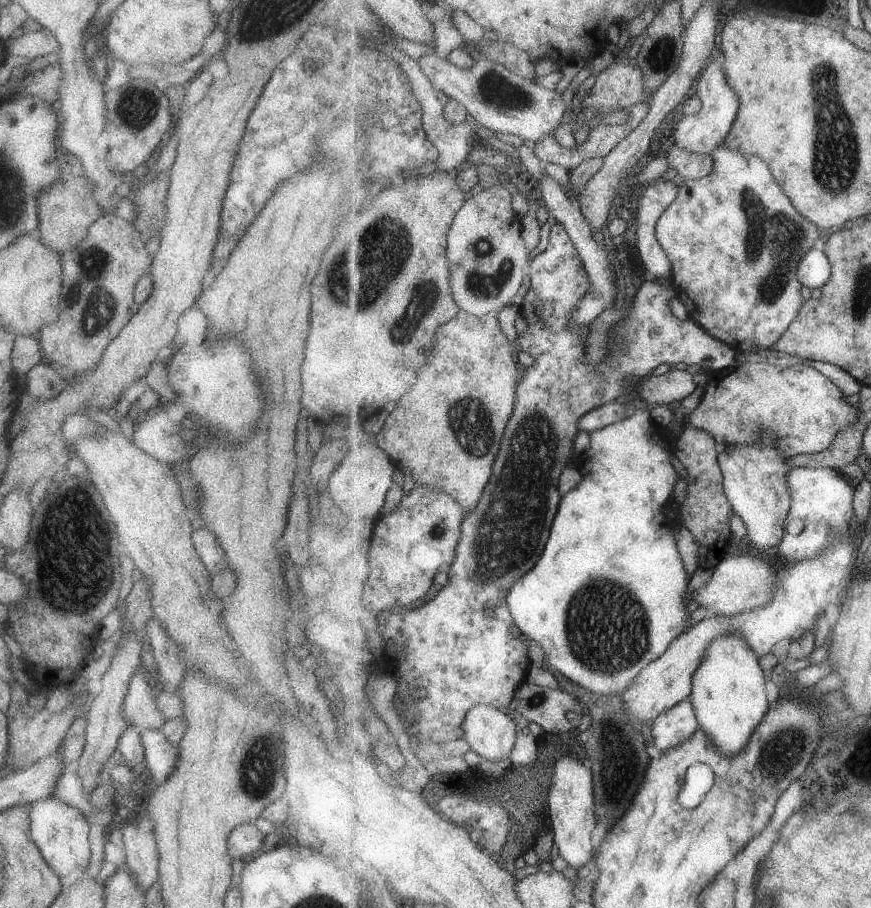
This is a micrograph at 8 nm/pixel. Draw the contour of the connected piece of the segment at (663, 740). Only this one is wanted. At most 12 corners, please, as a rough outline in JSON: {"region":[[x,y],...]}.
{"region":[[691,696],[653,723],[661,750],[672,750],[701,728]]}

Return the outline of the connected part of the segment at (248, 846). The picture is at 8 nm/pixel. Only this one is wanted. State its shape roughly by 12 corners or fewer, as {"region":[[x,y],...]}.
{"region":[[252,823],[228,836],[233,860],[249,860],[264,852],[265,835]]}

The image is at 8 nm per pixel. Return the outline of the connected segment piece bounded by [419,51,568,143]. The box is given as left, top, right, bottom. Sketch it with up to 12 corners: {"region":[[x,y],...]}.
{"region":[[435,52],[437,90],[489,129],[535,143],[568,118],[556,89],[482,56],[472,70]]}

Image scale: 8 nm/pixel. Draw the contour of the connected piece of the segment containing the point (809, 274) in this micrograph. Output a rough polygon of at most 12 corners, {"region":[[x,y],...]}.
{"region":[[823,246],[810,250],[798,268],[809,289],[824,288],[834,266]]}

